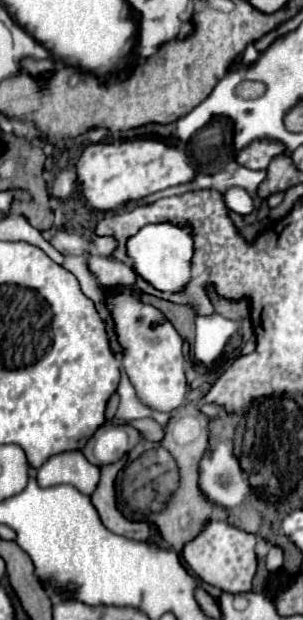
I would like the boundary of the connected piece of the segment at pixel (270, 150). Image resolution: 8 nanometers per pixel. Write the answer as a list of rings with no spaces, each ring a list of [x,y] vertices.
[[[257,140],[253,142],[251,146],[243,148],[239,154],[237,154],[237,162],[247,166],[247,168],[253,168],[253,170],[259,170],[259,168],[267,168],[267,164],[283,154],[285,148],[283,144],[279,142],[271,142],[271,140]]]

